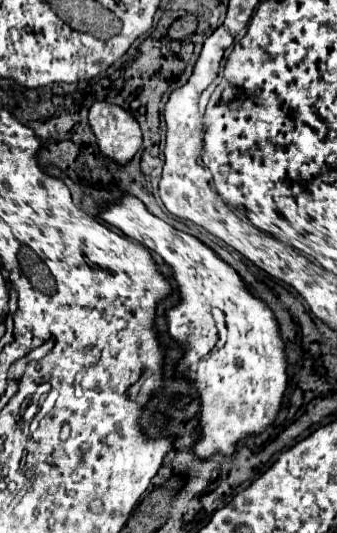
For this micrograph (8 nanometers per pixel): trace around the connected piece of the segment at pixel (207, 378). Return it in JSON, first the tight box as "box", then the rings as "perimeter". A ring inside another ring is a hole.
{"box":[102,195,288,461],"perimeter":[[[124,195],[122,201],[108,205],[106,209],[102,209],[102,219],[108,225],[120,229],[126,237],[142,243],[150,251],[156,251],[172,267],[182,301],[166,313],[168,333],[184,345],[186,355],[178,363],[178,371],[182,375],[186,375],[188,369],[194,371],[194,389],[198,391],[198,395],[202,399],[202,409],[198,415],[200,441],[194,445],[194,453],[202,461],[214,453],[232,455],[236,449],[236,443],[248,435],[256,435],[256,433],[264,431],[266,425],[270,425],[276,419],[280,405],[282,405],[288,377],[286,377],[284,343],[282,343],[282,337],[278,331],[278,321],[276,321],[274,313],[268,309],[268,305],[264,305],[264,301],[260,301],[258,297],[254,297],[248,291],[242,277],[230,265],[226,265],[226,261],[222,261],[214,251],[210,251],[196,237],[192,237],[184,231],[178,231],[172,225],[168,225],[166,221],[148,213],[148,209],[136,197]],[[214,309],[222,311],[222,315],[224,315],[224,323],[228,329],[228,343],[224,343],[224,341],[220,343],[220,335],[216,329],[214,315],[212,315]]]}

